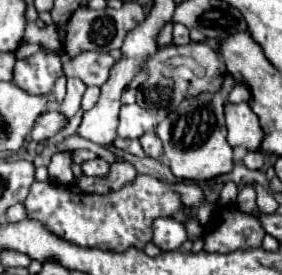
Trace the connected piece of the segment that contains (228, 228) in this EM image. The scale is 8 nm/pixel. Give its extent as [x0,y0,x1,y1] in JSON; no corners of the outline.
[204,206,264,254]

